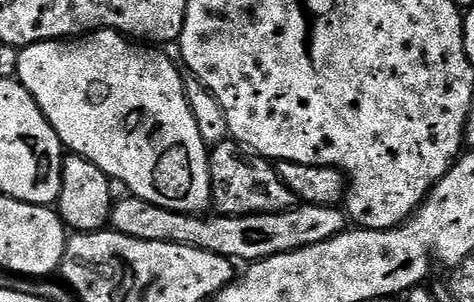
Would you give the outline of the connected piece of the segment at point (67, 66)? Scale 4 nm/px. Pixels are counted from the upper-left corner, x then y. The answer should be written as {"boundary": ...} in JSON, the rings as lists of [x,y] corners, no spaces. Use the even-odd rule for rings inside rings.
{"boundary":[[[90,32],[86,36],[77,36],[66,40],[47,40],[31,44],[19,49],[16,58],[16,76],[27,92],[32,95],[36,105],[44,112],[44,117],[58,134],[60,143],[69,153],[86,158],[98,166],[109,178],[126,182],[129,193],[146,202],[154,202],[154,206],[162,206],[166,210],[185,212],[191,216],[207,213],[213,207],[212,203],[212,175],[210,174],[209,145],[205,144],[202,134],[198,130],[198,122],[194,122],[194,114],[188,105],[184,93],[184,83],[180,77],[180,68],[170,62],[170,58],[163,51],[152,46],[145,46],[140,42],[133,42],[119,32]]]}

